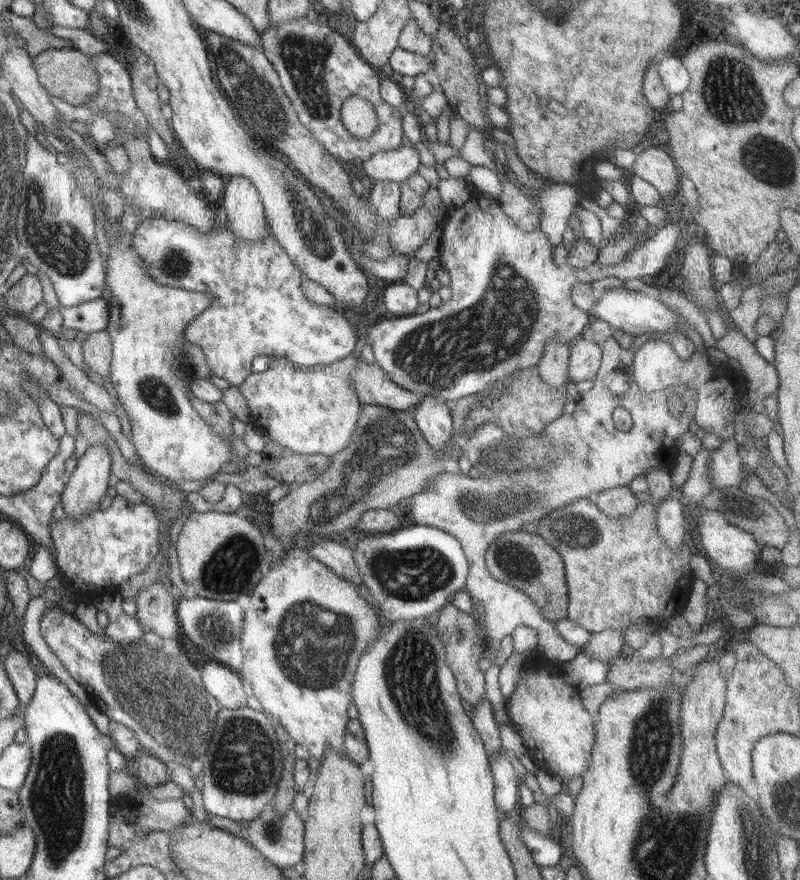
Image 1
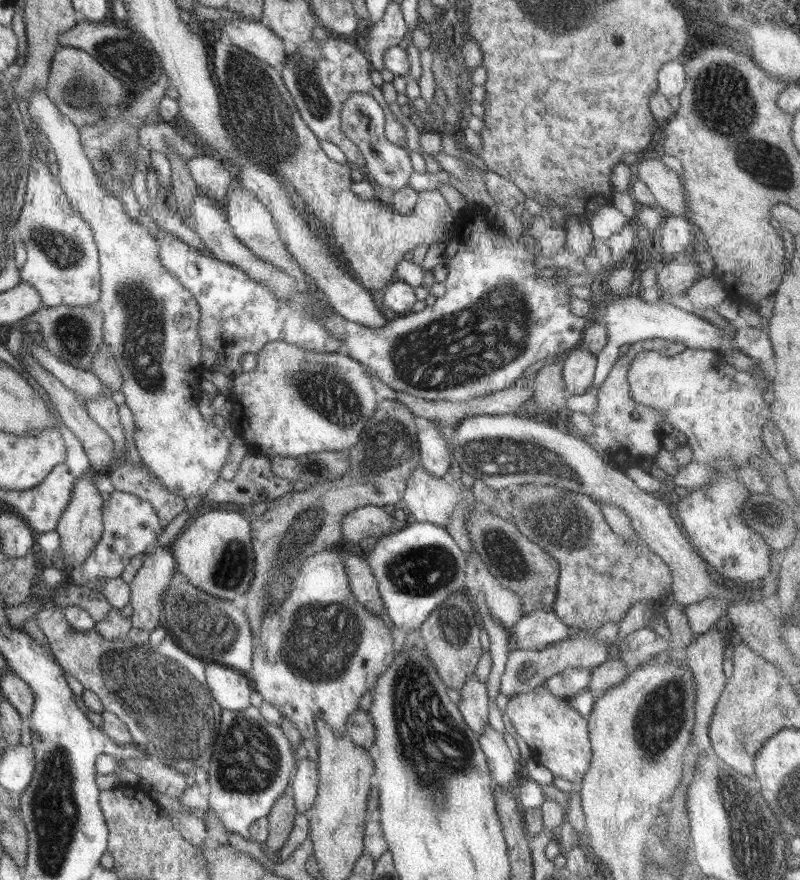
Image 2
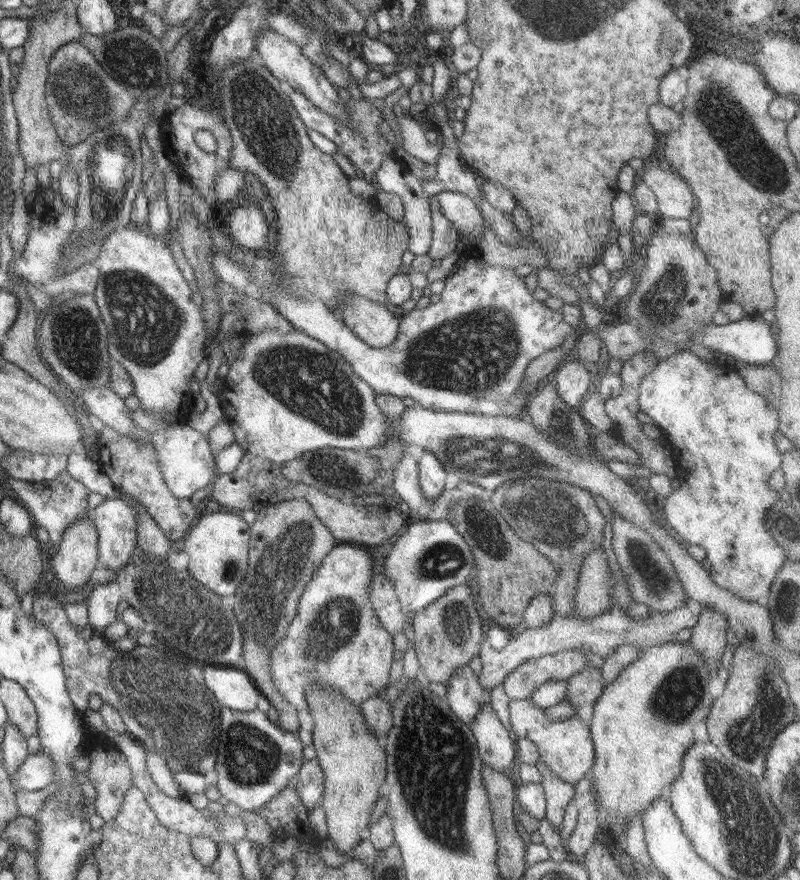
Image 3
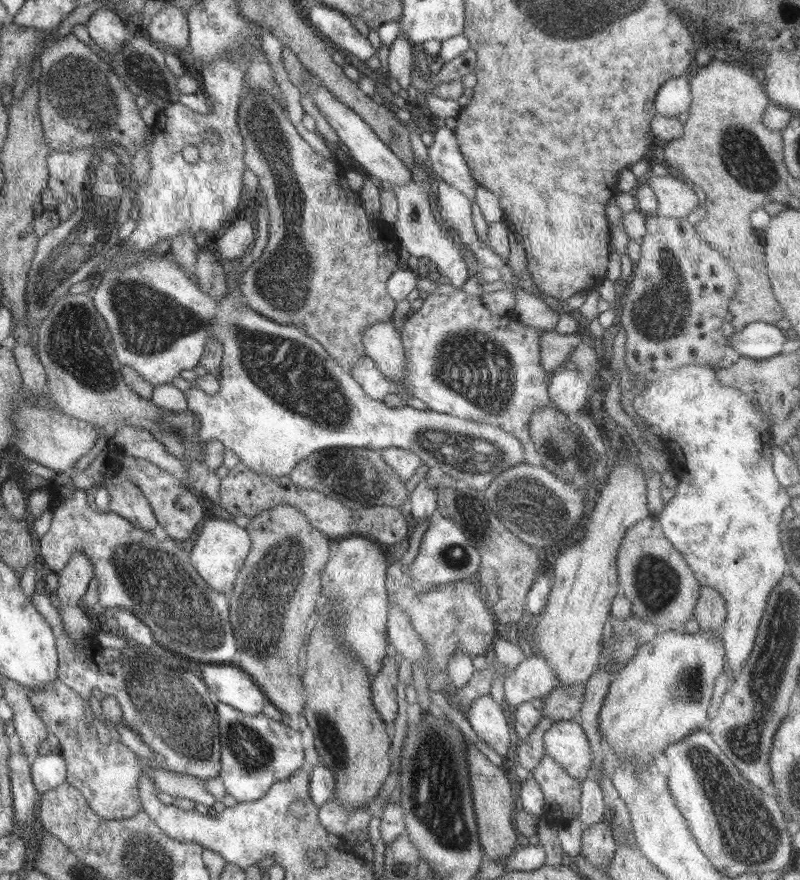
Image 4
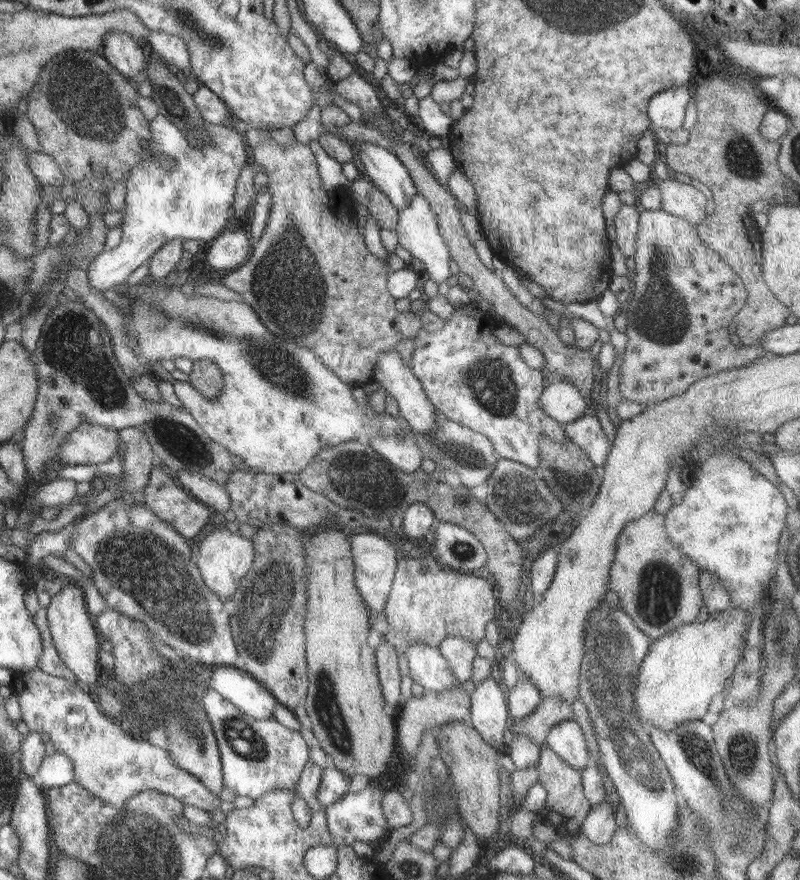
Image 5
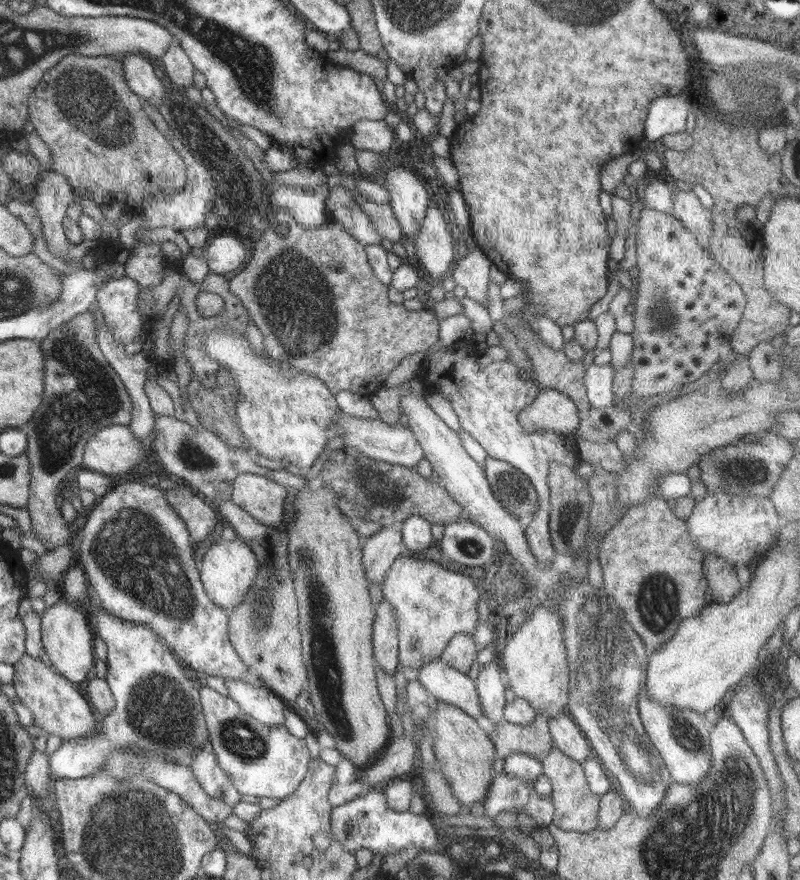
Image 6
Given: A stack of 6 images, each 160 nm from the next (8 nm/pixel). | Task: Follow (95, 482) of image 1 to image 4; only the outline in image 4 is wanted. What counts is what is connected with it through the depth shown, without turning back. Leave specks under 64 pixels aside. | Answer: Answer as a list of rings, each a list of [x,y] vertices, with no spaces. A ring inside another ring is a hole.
[[[77,552],[58,575],[56,594],[65,632],[73,642],[91,638],[92,622],[86,616],[86,609],[80,599],[86,594],[90,580],[95,577],[91,560],[83,552]]]

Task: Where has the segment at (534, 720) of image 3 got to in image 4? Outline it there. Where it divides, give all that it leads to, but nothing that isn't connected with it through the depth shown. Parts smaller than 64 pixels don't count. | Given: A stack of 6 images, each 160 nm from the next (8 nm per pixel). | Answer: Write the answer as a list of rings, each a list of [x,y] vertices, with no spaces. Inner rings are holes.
[[[561,719],[543,734],[543,743],[548,756],[565,768],[565,771],[581,782],[590,774],[594,761],[588,737],[580,724]]]

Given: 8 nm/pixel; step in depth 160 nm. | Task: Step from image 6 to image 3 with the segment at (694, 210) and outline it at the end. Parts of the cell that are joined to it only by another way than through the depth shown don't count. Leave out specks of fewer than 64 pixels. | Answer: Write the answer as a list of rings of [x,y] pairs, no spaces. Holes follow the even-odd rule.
[[[658,163],[654,164],[640,172],[638,179],[653,190],[658,201],[659,218],[688,220],[696,206],[696,198],[690,185],[674,170],[666,172]]]

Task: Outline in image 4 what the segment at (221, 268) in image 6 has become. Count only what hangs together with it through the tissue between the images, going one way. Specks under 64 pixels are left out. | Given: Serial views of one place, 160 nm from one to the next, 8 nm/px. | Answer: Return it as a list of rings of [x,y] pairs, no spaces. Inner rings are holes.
[[[236,218],[230,227],[220,236],[216,244],[212,244],[216,256],[221,260],[234,260],[242,257],[255,239],[254,226],[248,220]]]

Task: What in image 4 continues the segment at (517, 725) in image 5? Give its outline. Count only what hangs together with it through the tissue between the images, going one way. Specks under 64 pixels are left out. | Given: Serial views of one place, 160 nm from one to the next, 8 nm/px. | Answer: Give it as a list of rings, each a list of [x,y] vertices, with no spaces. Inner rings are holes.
[[[576,684],[572,687],[558,686],[550,691],[543,702],[543,718],[549,718],[554,723],[561,719],[572,720],[581,707],[585,688],[585,684],[580,684],[580,687]]]

